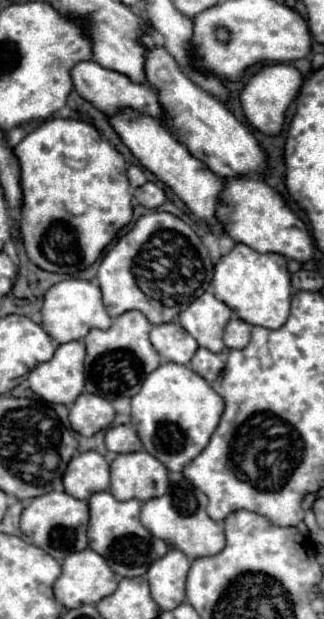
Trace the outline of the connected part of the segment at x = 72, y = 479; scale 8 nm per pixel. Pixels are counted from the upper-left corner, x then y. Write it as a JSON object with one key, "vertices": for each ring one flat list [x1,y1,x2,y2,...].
{"vertices":[[82,452,72,456,62,482,64,490,70,496,78,500,88,500,94,492,108,490,110,466,98,452]]}

